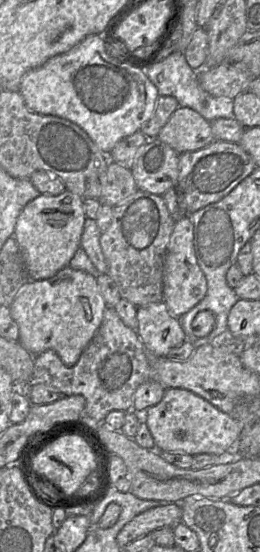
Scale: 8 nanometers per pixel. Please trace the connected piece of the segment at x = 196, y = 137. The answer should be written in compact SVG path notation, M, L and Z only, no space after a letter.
M180 106L161 129L157 139L179 154L205 148L215 141L210 122L196 111Z

